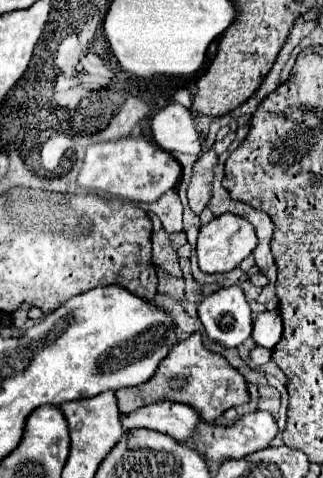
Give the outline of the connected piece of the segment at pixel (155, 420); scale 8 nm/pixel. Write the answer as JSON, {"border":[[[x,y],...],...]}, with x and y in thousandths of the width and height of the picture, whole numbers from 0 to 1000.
{"border":[[[489,839],[378,872],[378,889],[390,902],[458,893],[551,923],[588,918],[607,906],[613,885],[625,885],[625,872],[613,860],[601,860],[601,851],[533,839]]]}

